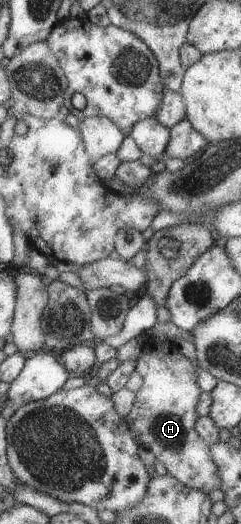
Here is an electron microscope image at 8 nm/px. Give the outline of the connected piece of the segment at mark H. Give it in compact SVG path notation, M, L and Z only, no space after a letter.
M151 338L141 343L135 371L142 379L142 386L135 392L132 409L124 418L134 442L149 449L156 461L166 468L167 474L186 488L204 494L219 489L219 474L213 465L209 445L196 434L194 428L198 417L195 406L200 396L195 367L180 353L174 342Z

